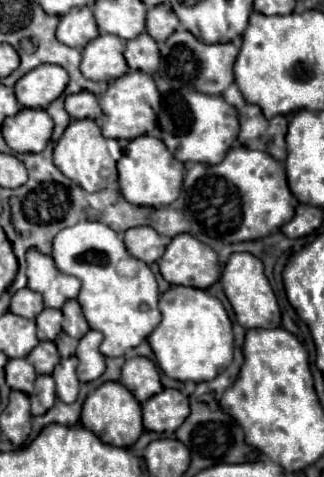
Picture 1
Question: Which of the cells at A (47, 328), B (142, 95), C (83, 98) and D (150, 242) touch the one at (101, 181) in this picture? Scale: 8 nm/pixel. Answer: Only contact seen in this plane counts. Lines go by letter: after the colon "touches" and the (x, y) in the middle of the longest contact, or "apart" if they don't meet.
A: apart
B: touches (107, 137)
C: touches (85, 117)
D: apart

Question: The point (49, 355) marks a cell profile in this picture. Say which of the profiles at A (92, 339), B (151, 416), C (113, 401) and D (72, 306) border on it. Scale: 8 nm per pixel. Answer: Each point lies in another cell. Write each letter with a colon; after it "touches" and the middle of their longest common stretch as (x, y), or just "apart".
A: apart
B: apart
C: apart
D: apart

